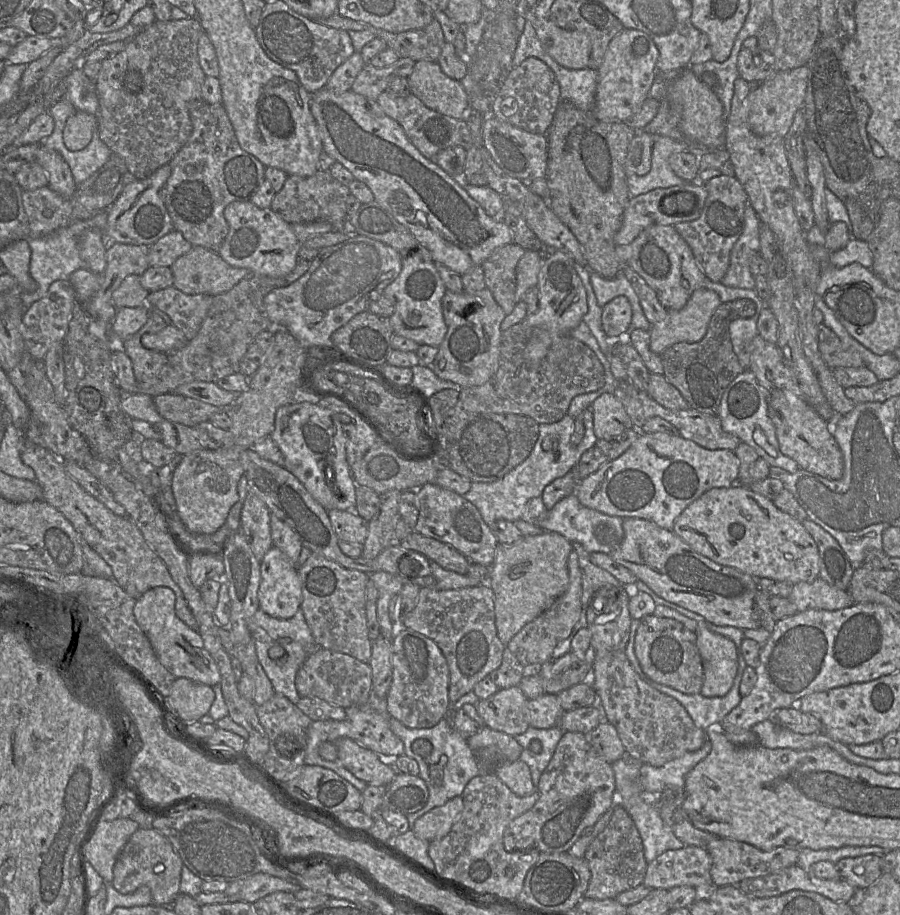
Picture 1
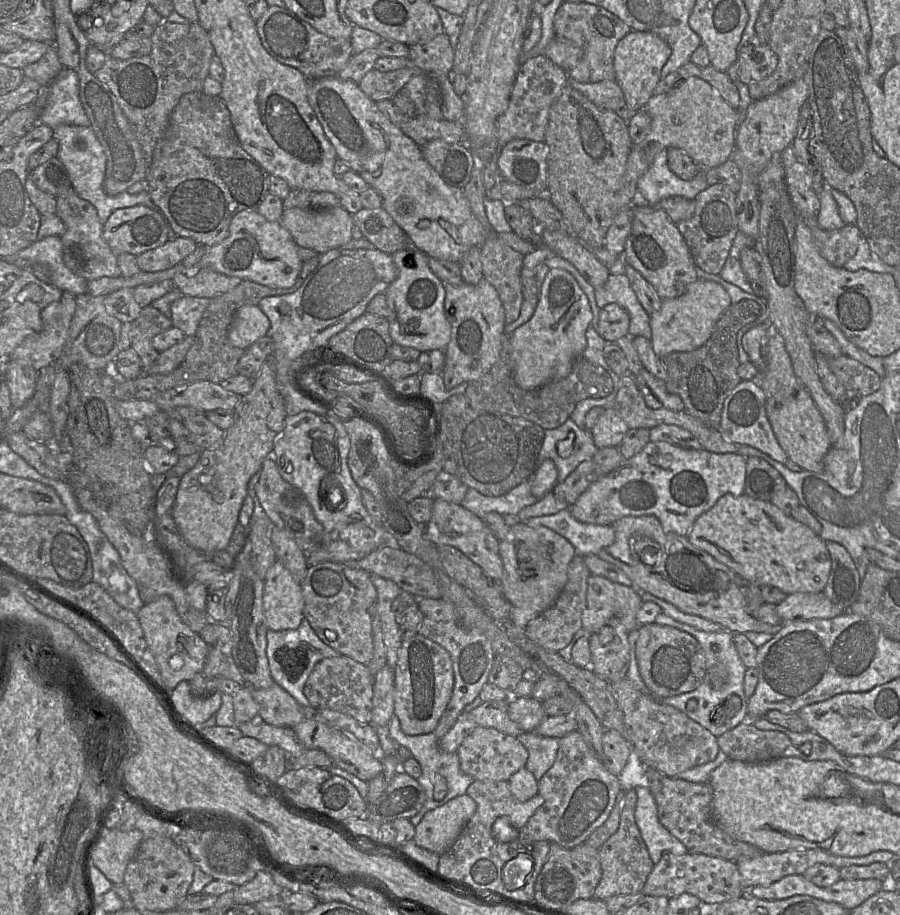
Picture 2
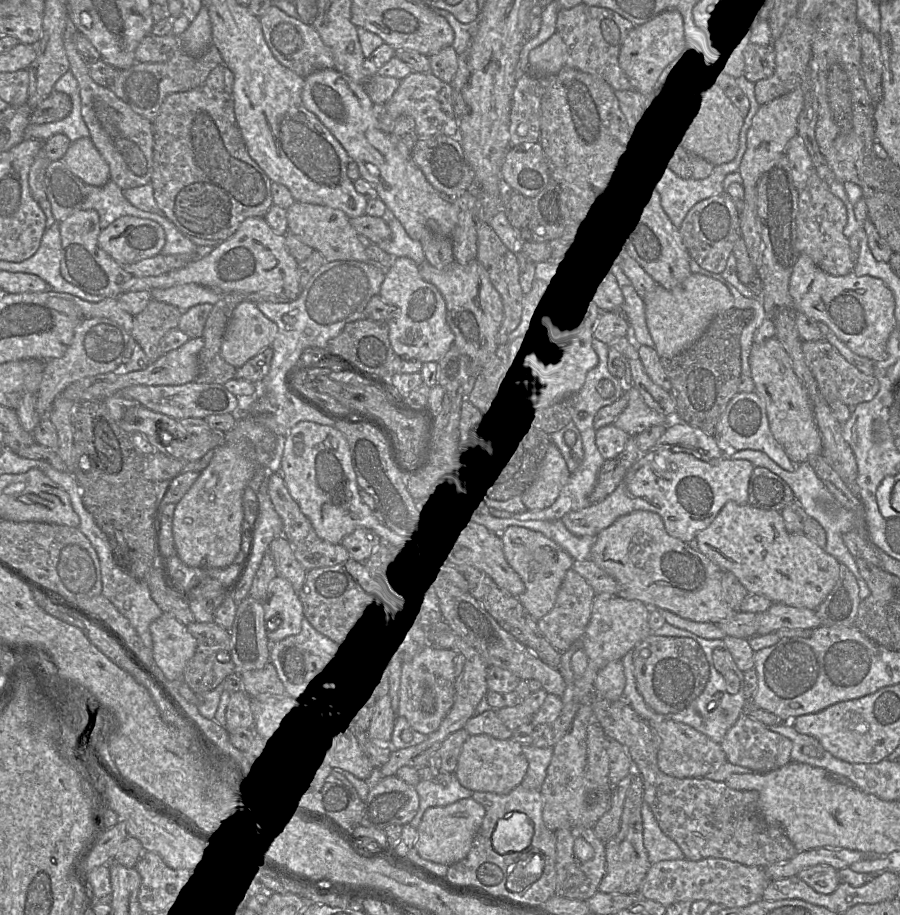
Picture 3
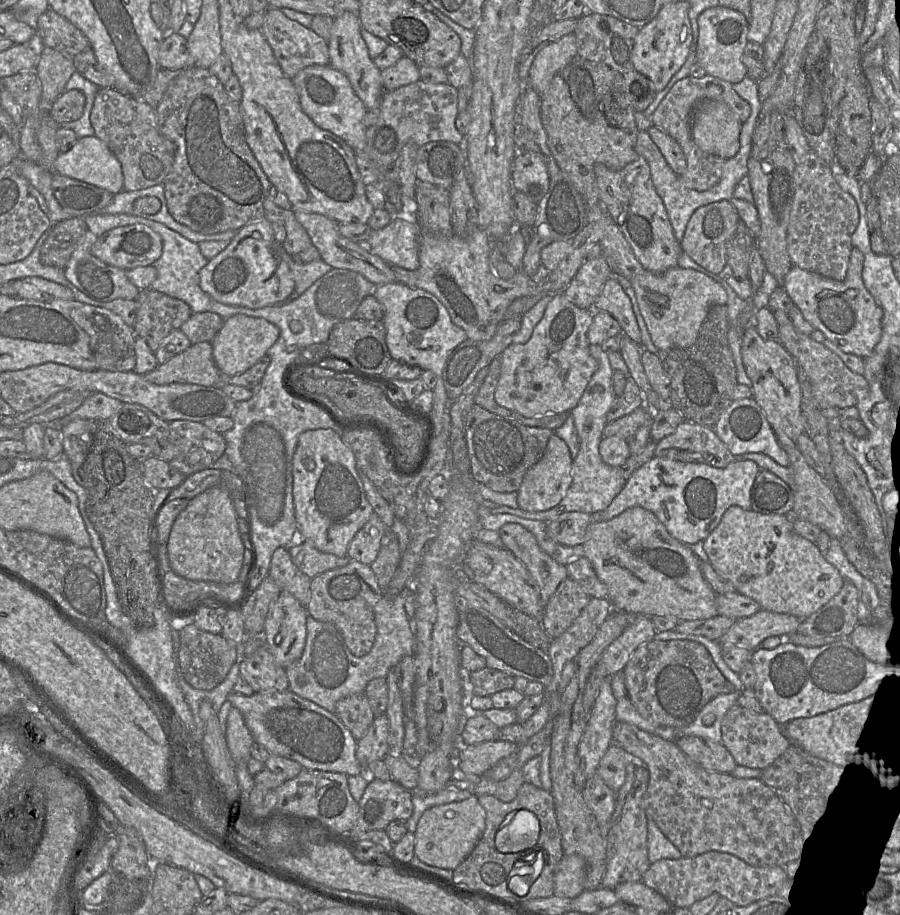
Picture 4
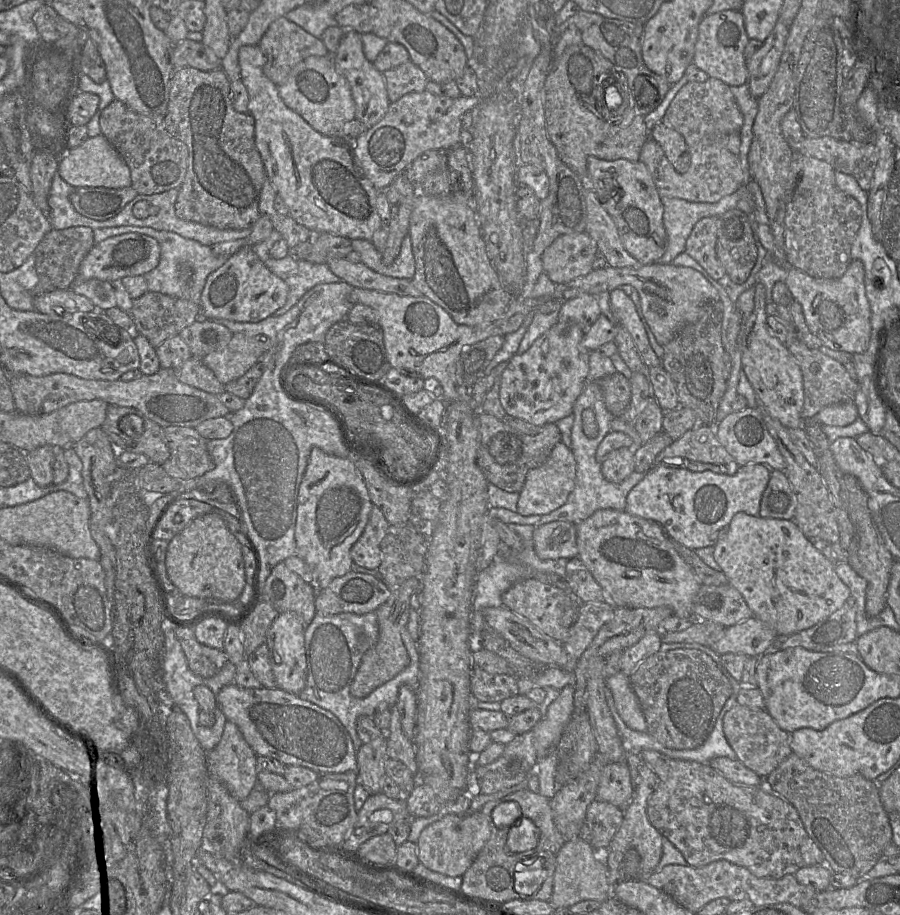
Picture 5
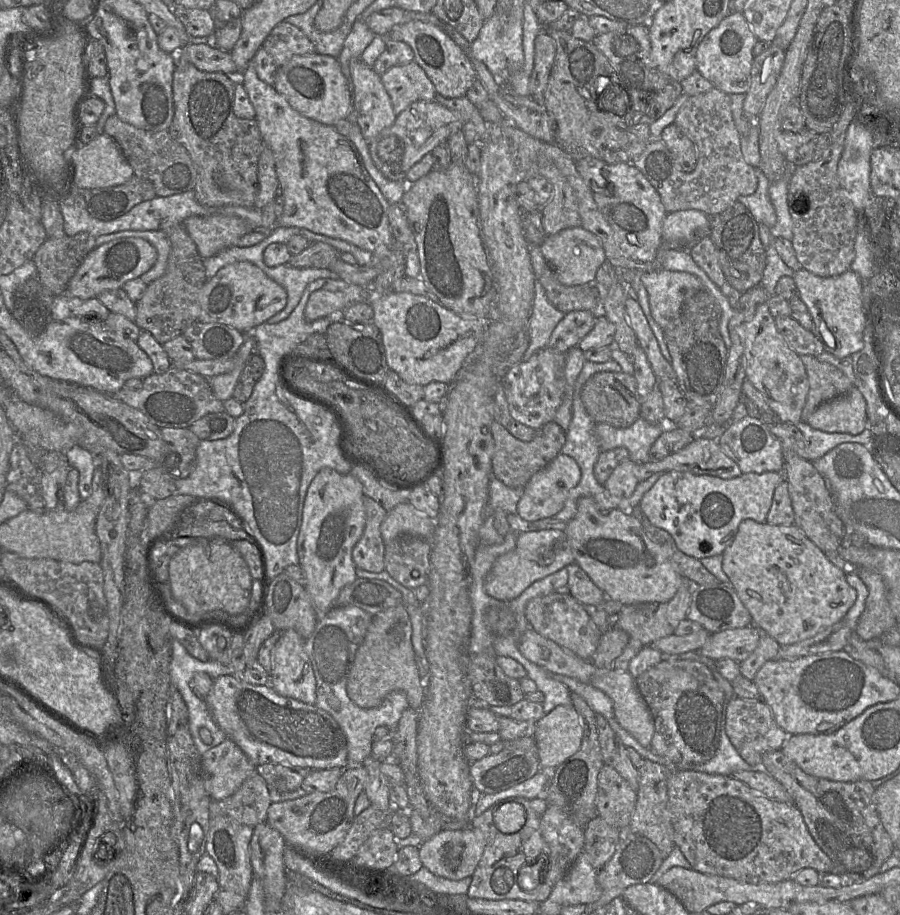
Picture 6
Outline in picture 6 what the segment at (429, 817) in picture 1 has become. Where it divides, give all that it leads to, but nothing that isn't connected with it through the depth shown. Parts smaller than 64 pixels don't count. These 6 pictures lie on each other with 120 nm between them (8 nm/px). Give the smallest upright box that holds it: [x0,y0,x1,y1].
[418,827,485,881]

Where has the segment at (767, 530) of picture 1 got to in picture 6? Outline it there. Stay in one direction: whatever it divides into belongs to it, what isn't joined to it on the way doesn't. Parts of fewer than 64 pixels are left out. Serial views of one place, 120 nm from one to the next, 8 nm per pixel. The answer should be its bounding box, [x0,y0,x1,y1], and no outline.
[722,520,856,646]

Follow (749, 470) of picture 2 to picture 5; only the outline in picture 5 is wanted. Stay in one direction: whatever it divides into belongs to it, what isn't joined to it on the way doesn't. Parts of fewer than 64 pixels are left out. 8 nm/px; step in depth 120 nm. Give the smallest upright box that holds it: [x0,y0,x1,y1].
[760,470,796,520]

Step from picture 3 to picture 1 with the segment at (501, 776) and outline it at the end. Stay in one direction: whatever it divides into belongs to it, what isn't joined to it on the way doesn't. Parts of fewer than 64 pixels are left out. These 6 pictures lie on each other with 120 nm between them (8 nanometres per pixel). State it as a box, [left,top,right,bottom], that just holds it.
[467,726,522,774]

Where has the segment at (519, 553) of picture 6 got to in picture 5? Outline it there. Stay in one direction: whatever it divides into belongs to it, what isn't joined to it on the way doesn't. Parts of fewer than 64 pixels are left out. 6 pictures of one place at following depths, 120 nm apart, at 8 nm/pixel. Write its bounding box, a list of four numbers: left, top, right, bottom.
[534,521,578,560]

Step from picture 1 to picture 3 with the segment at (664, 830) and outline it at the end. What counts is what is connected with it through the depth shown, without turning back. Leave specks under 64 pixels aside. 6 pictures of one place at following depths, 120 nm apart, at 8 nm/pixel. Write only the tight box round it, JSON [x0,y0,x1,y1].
[642,803,684,864]

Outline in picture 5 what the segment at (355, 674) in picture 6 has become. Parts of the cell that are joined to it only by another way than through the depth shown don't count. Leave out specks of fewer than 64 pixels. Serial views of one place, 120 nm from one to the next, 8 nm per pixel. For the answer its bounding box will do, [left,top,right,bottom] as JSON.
[350,577,421,698]

